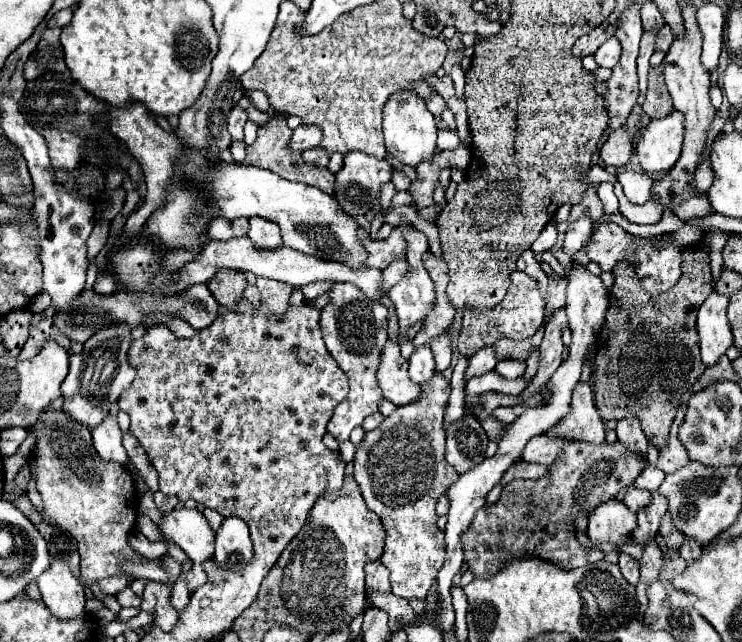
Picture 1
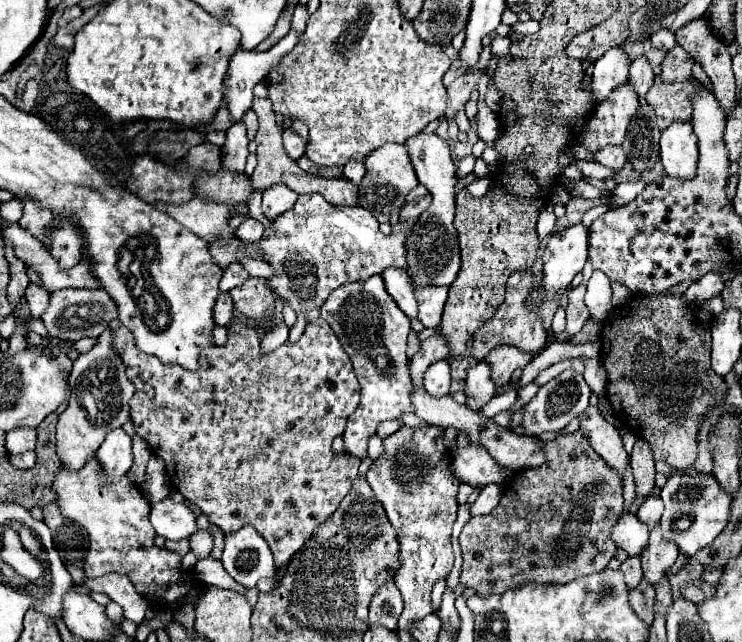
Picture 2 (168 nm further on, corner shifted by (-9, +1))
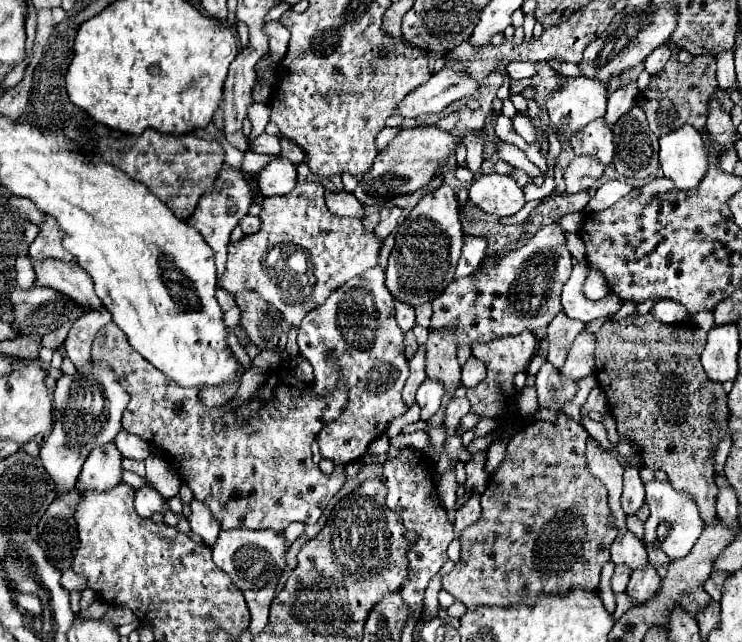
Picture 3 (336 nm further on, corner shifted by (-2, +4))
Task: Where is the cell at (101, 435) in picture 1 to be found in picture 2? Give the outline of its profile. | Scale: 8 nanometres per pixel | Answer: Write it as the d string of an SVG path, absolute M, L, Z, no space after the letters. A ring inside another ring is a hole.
M114 429L106 435L104 443L98 447L96 457L102 469L108 473L112 481L118 481L128 473L132 467L132 439L126 435L124 429Z

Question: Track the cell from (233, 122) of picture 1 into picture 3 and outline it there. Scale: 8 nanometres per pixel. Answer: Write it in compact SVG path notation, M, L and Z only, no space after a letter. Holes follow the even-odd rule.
M223 166L217 180L215 180L215 188L207 194L201 196L197 210L193 212L193 216L187 220L193 228L197 228L201 232L201 236L205 238L205 242L213 248L215 252L215 264L217 264L218 278L225 274L225 258L227 258L227 244L229 244L229 234L231 230L237 226L237 222L249 214L249 208L253 204L253 188L249 184L249 180L245 180L243 172L231 168L231 166Z

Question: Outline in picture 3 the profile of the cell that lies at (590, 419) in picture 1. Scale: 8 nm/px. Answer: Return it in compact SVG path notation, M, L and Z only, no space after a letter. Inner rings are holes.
M593 444L587 446L587 468L591 474L595 474L609 490L609 508L615 516L615 524L619 534L623 536L623 532L627 532L627 524L625 518L627 514L621 508L621 480L623 480L623 466L607 452L607 450L597 450Z

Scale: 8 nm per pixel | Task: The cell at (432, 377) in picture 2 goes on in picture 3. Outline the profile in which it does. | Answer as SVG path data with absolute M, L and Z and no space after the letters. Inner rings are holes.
M425 380L417 390L417 404L421 406L421 420L429 422L433 414L437 414L443 398L443 388L435 380Z

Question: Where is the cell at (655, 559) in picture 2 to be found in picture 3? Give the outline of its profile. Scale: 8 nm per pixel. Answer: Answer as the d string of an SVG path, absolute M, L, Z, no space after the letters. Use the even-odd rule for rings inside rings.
M647 564L645 570L635 570L631 574L631 580L627 584L627 596L635 602L635 604L645 604L647 600L651 600L657 592L661 590L661 578L657 574L657 570L653 568L653 564Z

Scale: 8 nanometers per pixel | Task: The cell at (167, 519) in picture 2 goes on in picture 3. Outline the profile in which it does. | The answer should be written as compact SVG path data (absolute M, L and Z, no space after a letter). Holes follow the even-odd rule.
M141 486L135 490L135 508L143 518L151 518L155 512L165 512L165 500L151 486Z

